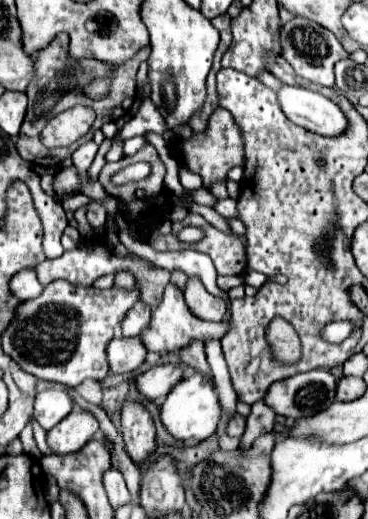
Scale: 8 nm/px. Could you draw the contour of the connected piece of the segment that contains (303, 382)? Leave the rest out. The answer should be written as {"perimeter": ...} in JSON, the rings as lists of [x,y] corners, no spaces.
{"perimeter":[[[308,370],[268,388],[264,402],[284,418],[300,420],[322,412],[336,400],[336,380],[328,370]]]}

